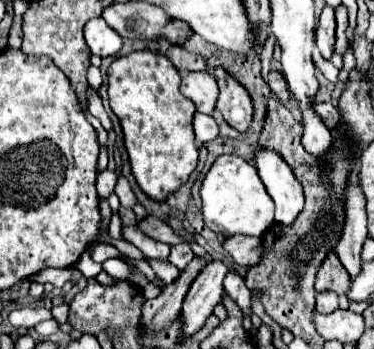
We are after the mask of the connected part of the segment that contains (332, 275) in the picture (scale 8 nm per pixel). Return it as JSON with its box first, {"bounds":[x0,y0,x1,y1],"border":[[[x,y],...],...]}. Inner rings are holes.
{"bounds":[314,251,350,309],"border":[[[332,251],[330,257],[326,257],[326,261],[322,261],[314,287],[316,287],[316,291],[324,291],[324,289],[336,291],[340,297],[342,309],[348,309],[348,299],[346,299],[346,287],[348,285],[350,285],[350,275],[346,273],[338,255]]]}

